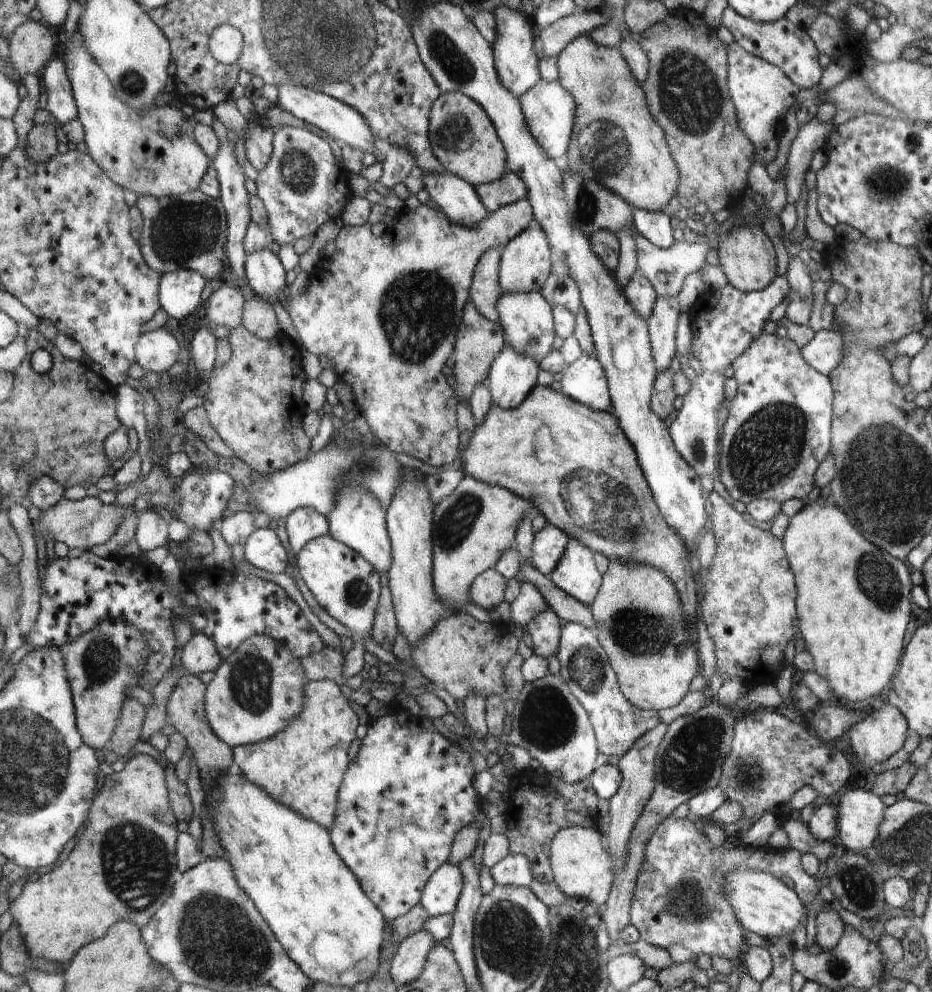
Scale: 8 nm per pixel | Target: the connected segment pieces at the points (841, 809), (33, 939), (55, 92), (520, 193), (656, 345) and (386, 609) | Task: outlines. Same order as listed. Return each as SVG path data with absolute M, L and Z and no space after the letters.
M850 789L836 798L838 838L846 850L864 854L874 844L888 808L880 799L864 789Z
M136 755L129 762L126 762L124 770L112 773L110 776L104 778L104 785L102 791L99 793L98 800L92 806L90 820L81 836L78 838L76 850L71 852L71 855L60 866L56 868L47 869L41 872L38 880L30 880L25 884L23 893L13 899L11 906L11 913L20 930L20 937L22 938L21 944L28 950L28 954L36 960L37 958L47 958L52 962L68 962L71 963L75 960L76 955L88 944L96 942L104 938L110 929L120 921L134 922L146 928L152 918L159 913L160 908L168 902L168 899L175 892L175 884L180 876L179 871L179 836L181 835L180 828L178 828L180 820L171 805L171 790L167 785L167 769L163 763L157 759L145 755Z
M60 53L47 66L44 74L44 88L48 93L48 109L65 125L80 118L79 103L75 96L75 87L71 75L68 74L68 64Z
M507 168L507 174L504 178L500 178L496 182L478 185L475 189L490 213L496 212L507 204L527 199L530 192L527 189L527 183L515 172L510 171L510 168Z
M677 296L658 298L652 314L647 319L647 326L651 334L651 346L655 364L660 372L664 368L676 366L676 327L680 316Z
M389 586L382 588L380 604L374 614L373 629L371 630L372 640L387 649L391 649L396 636L398 636L398 620L394 614L394 604Z

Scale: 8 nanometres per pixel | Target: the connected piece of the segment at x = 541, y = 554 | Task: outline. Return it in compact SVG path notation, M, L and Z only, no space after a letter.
M550 523L533 535L532 558L529 559L529 563L538 572L550 577L558 568L572 538L565 531Z

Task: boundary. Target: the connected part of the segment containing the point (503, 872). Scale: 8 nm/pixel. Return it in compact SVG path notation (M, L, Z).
M512 853L491 868L491 875L495 884L499 885L529 887L533 880L528 858Z

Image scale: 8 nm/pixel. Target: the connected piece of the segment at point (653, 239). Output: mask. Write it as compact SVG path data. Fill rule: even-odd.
M634 208L633 216L636 231L654 246L668 249L675 244L672 231L676 223L667 215L666 211L648 212Z

